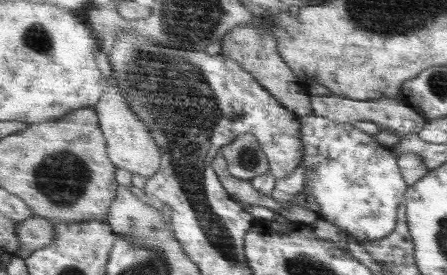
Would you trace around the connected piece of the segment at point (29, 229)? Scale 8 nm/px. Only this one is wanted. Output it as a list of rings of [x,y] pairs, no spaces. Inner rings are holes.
[[[32,217],[18,223],[16,234],[22,242],[20,257],[30,258],[37,250],[42,250],[56,241],[56,225],[58,222],[44,217]]]

